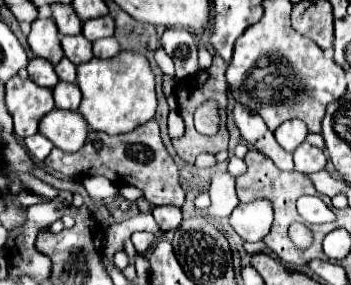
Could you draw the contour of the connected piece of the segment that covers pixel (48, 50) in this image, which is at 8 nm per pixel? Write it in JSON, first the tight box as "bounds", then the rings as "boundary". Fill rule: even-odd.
{"bounds":[28,18,64,64],"boundary":[[[52,18],[46,20],[34,20],[32,30],[28,34],[28,44],[34,56],[46,58],[52,64],[58,64],[64,58],[62,46],[60,46],[60,32]]]}

